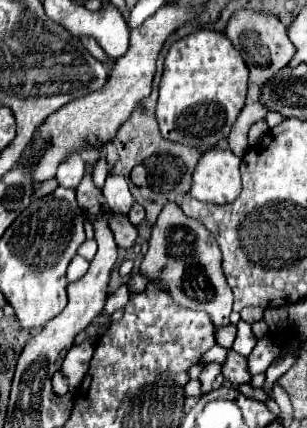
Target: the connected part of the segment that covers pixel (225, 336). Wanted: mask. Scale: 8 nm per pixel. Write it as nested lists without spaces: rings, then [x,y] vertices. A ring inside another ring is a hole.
[[[227,325],[227,327],[219,327],[217,329],[217,343],[225,349],[231,349],[235,339],[235,325]]]

